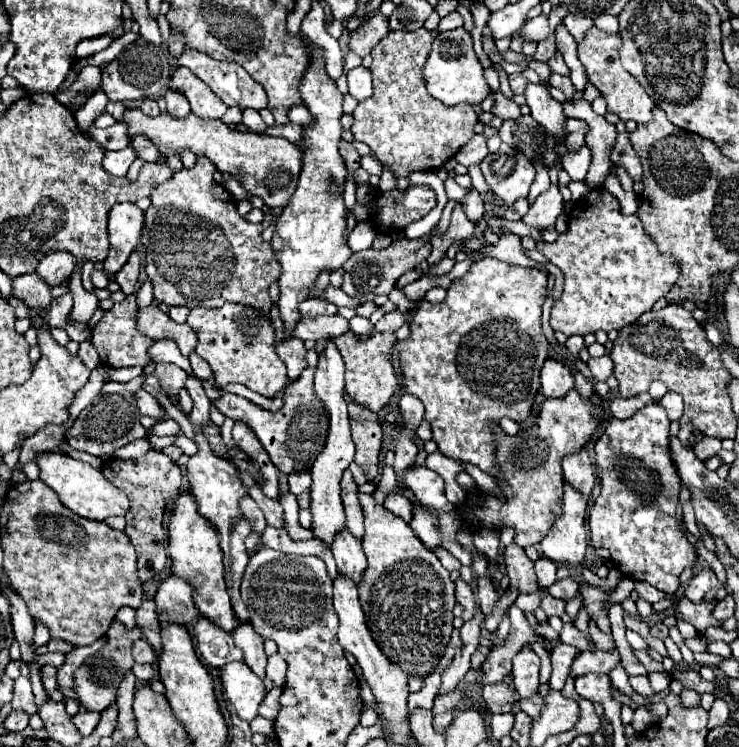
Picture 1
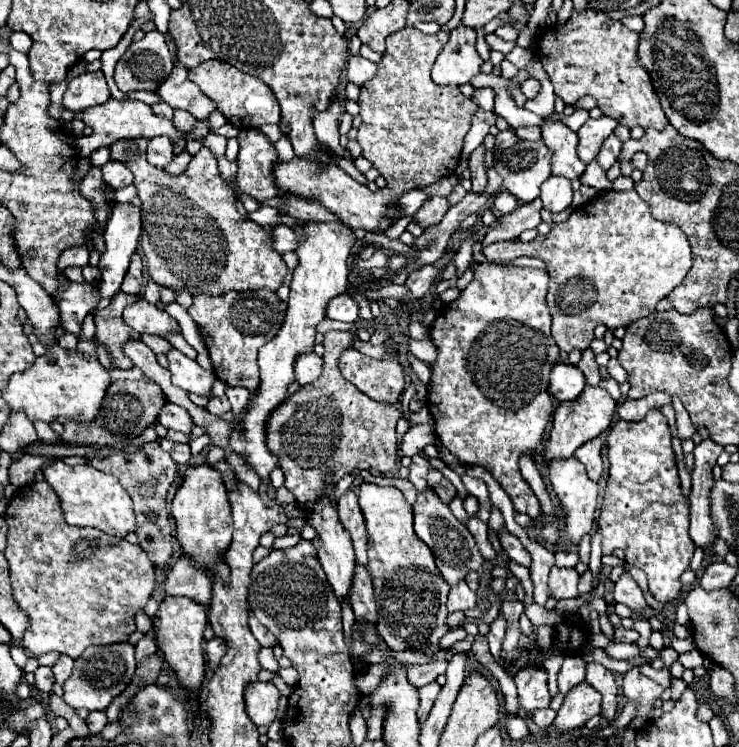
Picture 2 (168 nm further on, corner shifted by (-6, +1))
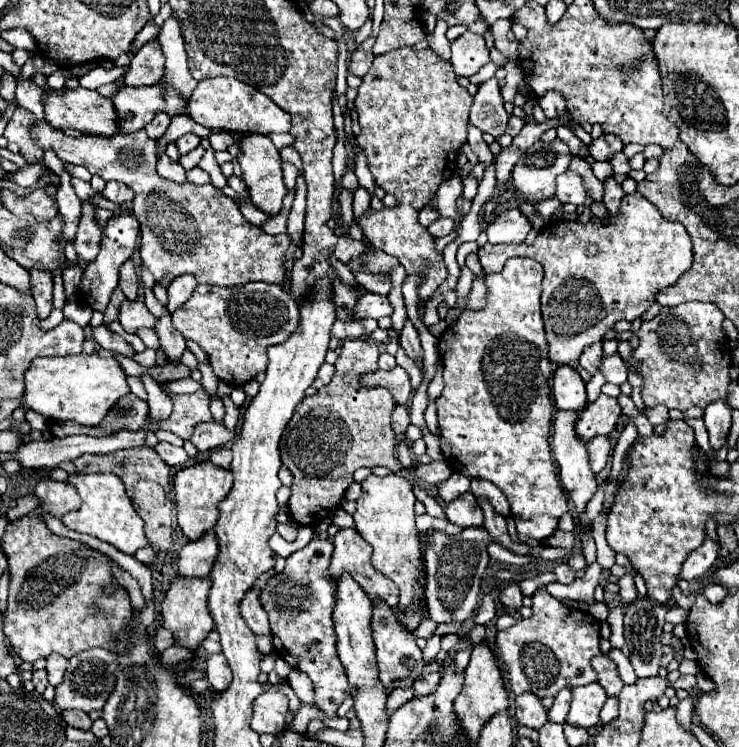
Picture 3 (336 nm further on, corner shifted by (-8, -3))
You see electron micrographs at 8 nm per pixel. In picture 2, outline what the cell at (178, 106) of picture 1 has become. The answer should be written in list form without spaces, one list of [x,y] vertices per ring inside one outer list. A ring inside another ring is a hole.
[[[174,110],[174,118],[172,118],[174,126],[178,126],[178,130],[182,130],[182,134],[190,134],[190,130],[194,130],[194,126],[198,124],[198,120],[184,110]]]

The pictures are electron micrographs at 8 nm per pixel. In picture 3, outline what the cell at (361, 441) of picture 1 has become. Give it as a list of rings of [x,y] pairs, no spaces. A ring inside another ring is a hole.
[[[342,340],[332,382],[296,406],[282,434],[282,464],[294,474],[288,510],[294,522],[302,526],[316,526],[336,512],[358,468],[384,466],[394,474],[402,470],[402,464],[392,454],[396,440],[390,428],[390,416],[396,408],[396,400],[384,388],[360,386],[364,372],[378,370],[378,356],[380,348],[372,340]]]

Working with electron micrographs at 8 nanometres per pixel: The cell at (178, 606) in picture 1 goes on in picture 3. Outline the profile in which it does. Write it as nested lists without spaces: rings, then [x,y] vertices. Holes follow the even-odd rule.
[[[208,530],[206,538],[188,542],[178,558],[178,576],[182,578],[206,578],[216,560],[216,534]]]

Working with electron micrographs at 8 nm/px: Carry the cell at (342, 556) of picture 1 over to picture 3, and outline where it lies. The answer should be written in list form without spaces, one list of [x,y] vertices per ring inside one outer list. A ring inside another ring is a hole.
[[[374,598],[372,638],[376,644],[376,660],[378,660],[378,668],[380,668],[380,680],[384,682],[386,688],[398,678],[406,678],[406,676],[418,678],[420,676],[420,672],[424,668],[422,650],[416,646],[416,638],[412,636],[412,632],[408,632],[400,624],[396,624],[396,616],[394,616],[392,608],[382,598]]]

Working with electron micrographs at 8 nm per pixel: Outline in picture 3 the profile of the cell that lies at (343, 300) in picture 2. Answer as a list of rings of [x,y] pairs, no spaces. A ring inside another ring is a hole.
[[[362,294],[354,306],[356,318],[382,318],[390,314],[392,314],[392,306],[388,298],[378,294]]]

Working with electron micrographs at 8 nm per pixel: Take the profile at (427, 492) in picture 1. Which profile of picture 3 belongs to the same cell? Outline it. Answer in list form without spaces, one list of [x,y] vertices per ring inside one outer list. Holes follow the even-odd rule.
[[[471,492],[460,494],[456,500],[444,504],[444,512],[452,524],[458,524],[462,528],[468,526],[482,526],[484,516],[478,506],[478,500],[472,496]]]

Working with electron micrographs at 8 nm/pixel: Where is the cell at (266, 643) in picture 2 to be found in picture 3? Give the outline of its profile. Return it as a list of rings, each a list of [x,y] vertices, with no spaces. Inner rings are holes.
[[[254,586],[242,600],[240,612],[248,624],[248,628],[258,634],[258,636],[270,636],[270,624],[268,624],[268,614],[264,614],[260,606],[260,588]]]

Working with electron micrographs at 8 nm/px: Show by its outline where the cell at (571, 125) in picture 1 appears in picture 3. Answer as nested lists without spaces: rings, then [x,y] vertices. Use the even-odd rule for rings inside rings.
[[[602,134],[600,138],[596,138],[596,140],[590,142],[588,150],[590,150],[590,154],[592,154],[594,160],[608,160],[608,158],[612,158],[612,154],[616,154],[618,150],[622,150],[622,146],[624,144],[614,134]]]

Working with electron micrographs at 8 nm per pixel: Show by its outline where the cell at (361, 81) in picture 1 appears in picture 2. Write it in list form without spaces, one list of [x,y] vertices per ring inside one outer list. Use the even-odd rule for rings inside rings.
[[[356,54],[356,56],[350,56],[346,72],[348,72],[348,80],[350,82],[362,86],[364,82],[368,82],[376,74],[376,64]]]

